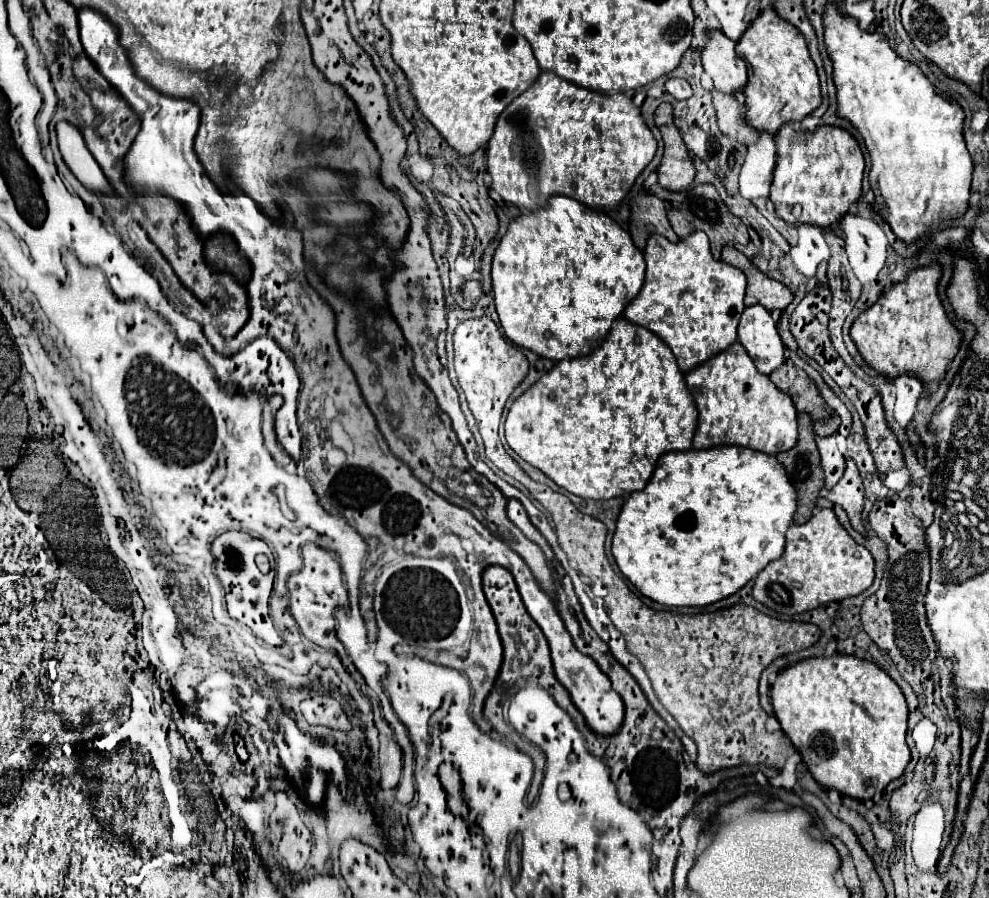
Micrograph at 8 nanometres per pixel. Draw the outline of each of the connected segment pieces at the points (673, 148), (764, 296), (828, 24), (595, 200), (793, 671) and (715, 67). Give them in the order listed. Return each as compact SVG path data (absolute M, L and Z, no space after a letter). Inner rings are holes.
M663 103L657 109L655 123L665 141L665 155L661 167L657 169L659 185L673 193L685 191L695 179L695 165L679 135L679 129L673 123L673 107L669 103Z
M731 243L723 247L723 261L739 267L747 277L747 295L745 305L763 305L769 311L783 311L791 301L793 293L781 285L775 279L769 279L765 273L761 273L743 253L739 253Z
M825 5L823 9L823 27L825 27L825 47L833 61L833 81L837 87L839 117L853 123L861 133L865 147L871 155L869 179L875 181L875 189L883 197L881 217L891 225L893 233L911 243L929 229L927 223L957 219L967 211L967 199L971 189L973 161L963 141L963 109L953 99L941 97L925 73L905 59L901 59L895 49L889 45L885 35L871 33L859 27L857 19L843 15L835 5Z
M543 71L539 79L525 93L513 99L513 103L499 115L487 149L487 171L491 175L491 187L501 195L501 199L519 209L535 211L545 207L549 197L567 195L587 207L611 211L619 207L655 153L657 141L645 125L639 107L633 105L631 95L589 91Z
M841 653L799 661L777 675L771 687L771 703L783 733L791 739L803 763L823 789L835 789L845 797L865 801L875 793L883 793L891 781L905 773L911 761L911 751L905 743L909 715L905 697L899 685L875 663Z
M707 31L707 43L701 49L701 59L715 89L723 93L737 93L747 83L747 65L735 53L733 39L729 39L723 31Z

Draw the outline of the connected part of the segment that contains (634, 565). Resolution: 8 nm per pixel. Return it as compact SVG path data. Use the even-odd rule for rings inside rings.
M725 445L725 447L711 447L711 449L701 449L701 451L681 451L681 453L665 453L657 461L657 469L649 481L649 485L643 491L631 493L625 505L621 507L619 519L617 519L617 529L613 535L613 557L619 567L619 571L635 585L637 591L641 591L645 597L651 601L657 601L667 607L705 607L711 603L717 603L733 593L737 593L741 587L745 587L751 579L757 577L761 569L765 569L767 563L775 561L781 557L783 547L785 547L785 533L789 525L793 523L793 515L797 509L797 491L789 483L789 477L781 463L767 453L745 449L745 447L735 447L735 445Z

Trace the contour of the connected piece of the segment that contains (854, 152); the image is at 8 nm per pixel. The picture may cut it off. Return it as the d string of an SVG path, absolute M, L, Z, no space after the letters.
M785 123L777 135L775 135L775 147L777 147L777 167L773 173L771 183L771 201L775 205L775 213L785 219L791 225L817 225L817 227L829 227L839 223L839 219L849 211L849 205L855 203L861 197L861 181L865 171L863 153L845 129L839 127L817 127L815 131L795 131L789 123Z

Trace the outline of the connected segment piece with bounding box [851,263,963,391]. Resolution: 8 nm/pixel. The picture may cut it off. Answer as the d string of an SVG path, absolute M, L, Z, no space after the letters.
M929 263L921 269L909 271L907 279L895 283L883 293L877 303L865 309L851 327L851 339L859 353L875 371L893 379L895 375L915 375L929 391L935 391L939 381L945 377L953 357L957 355L963 333L955 329L943 309L937 293L941 279L941 265Z

